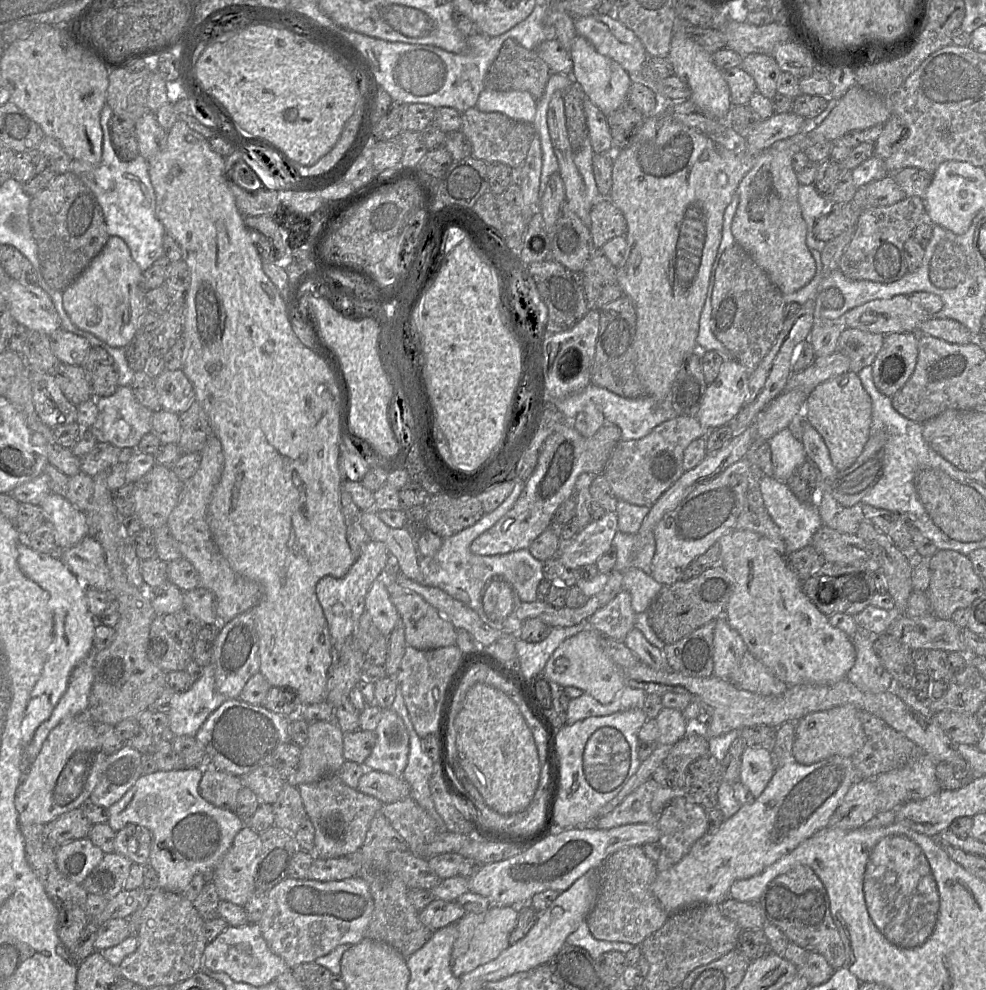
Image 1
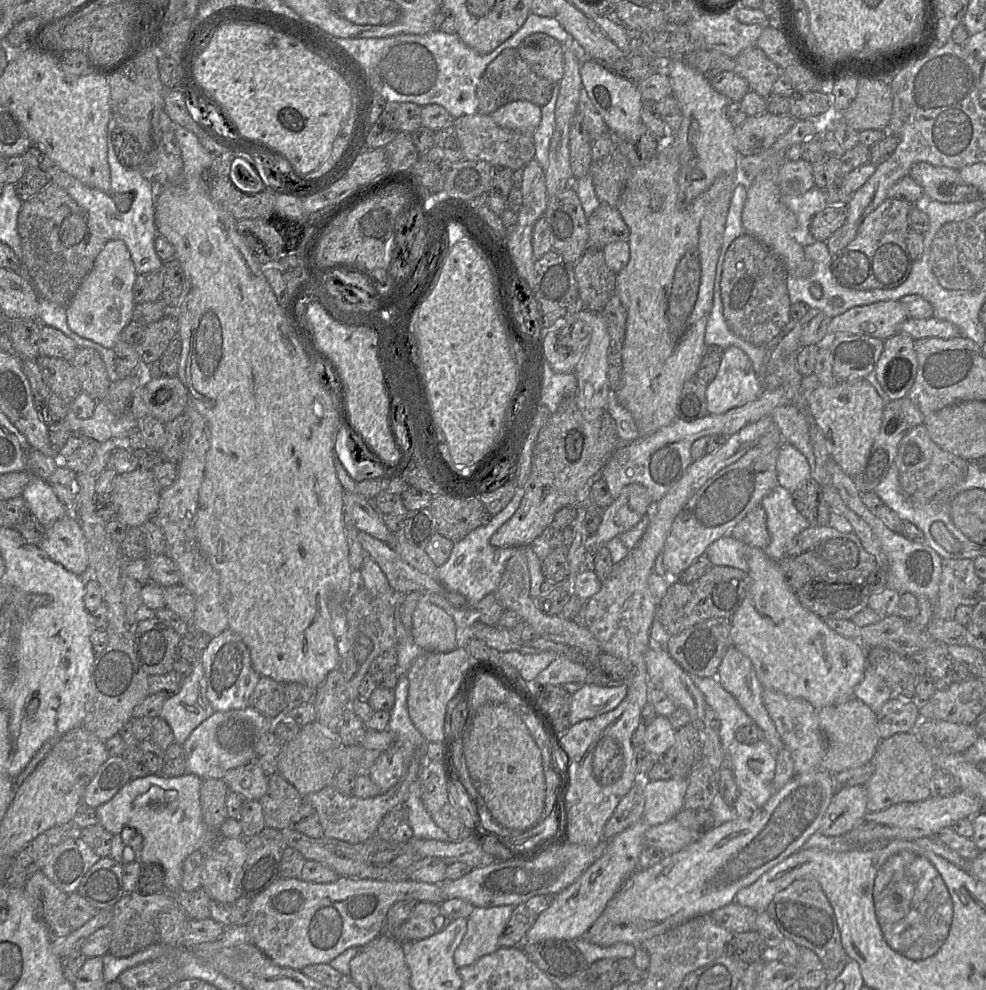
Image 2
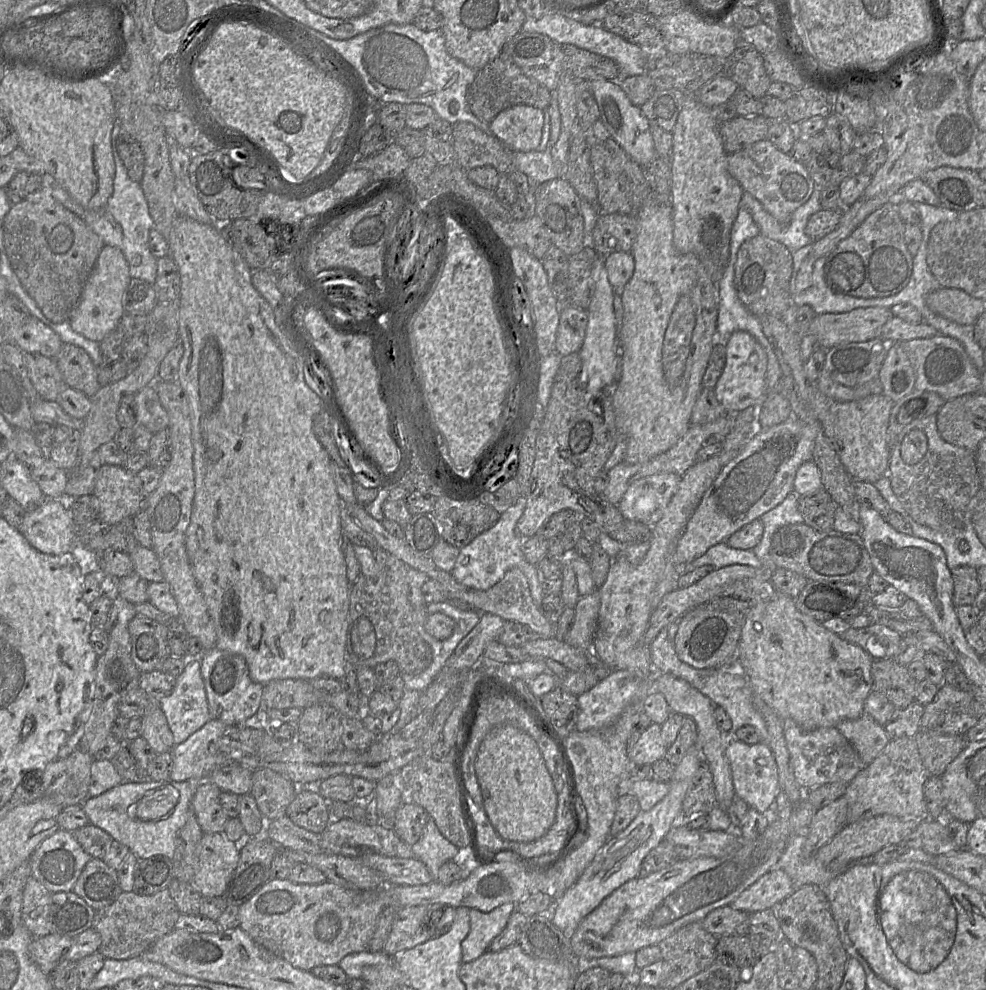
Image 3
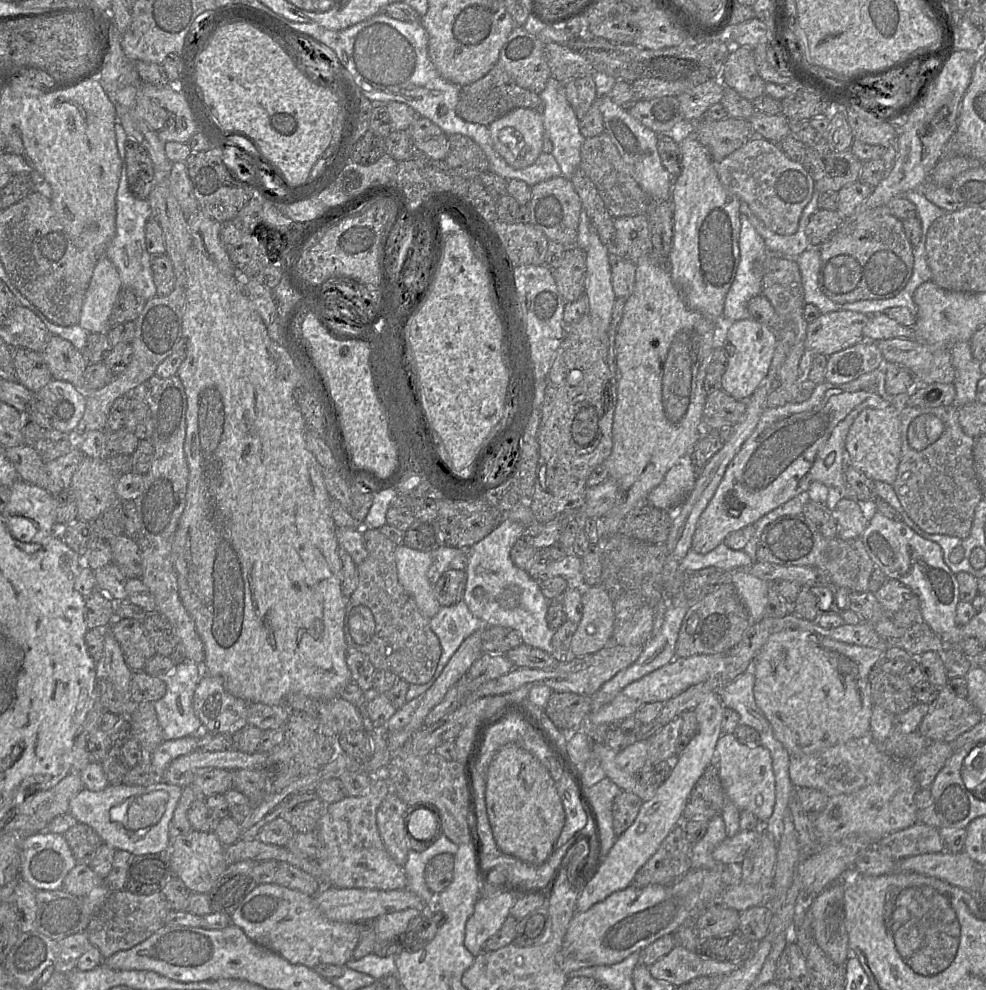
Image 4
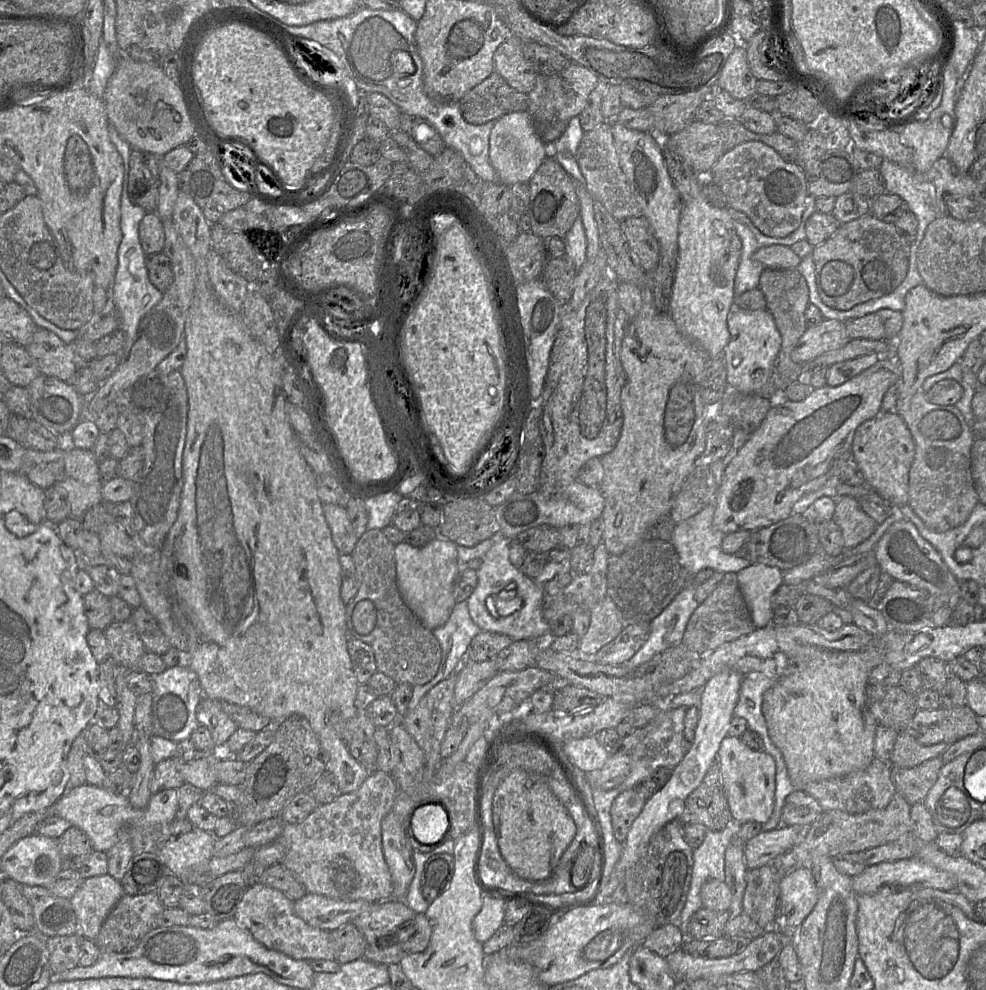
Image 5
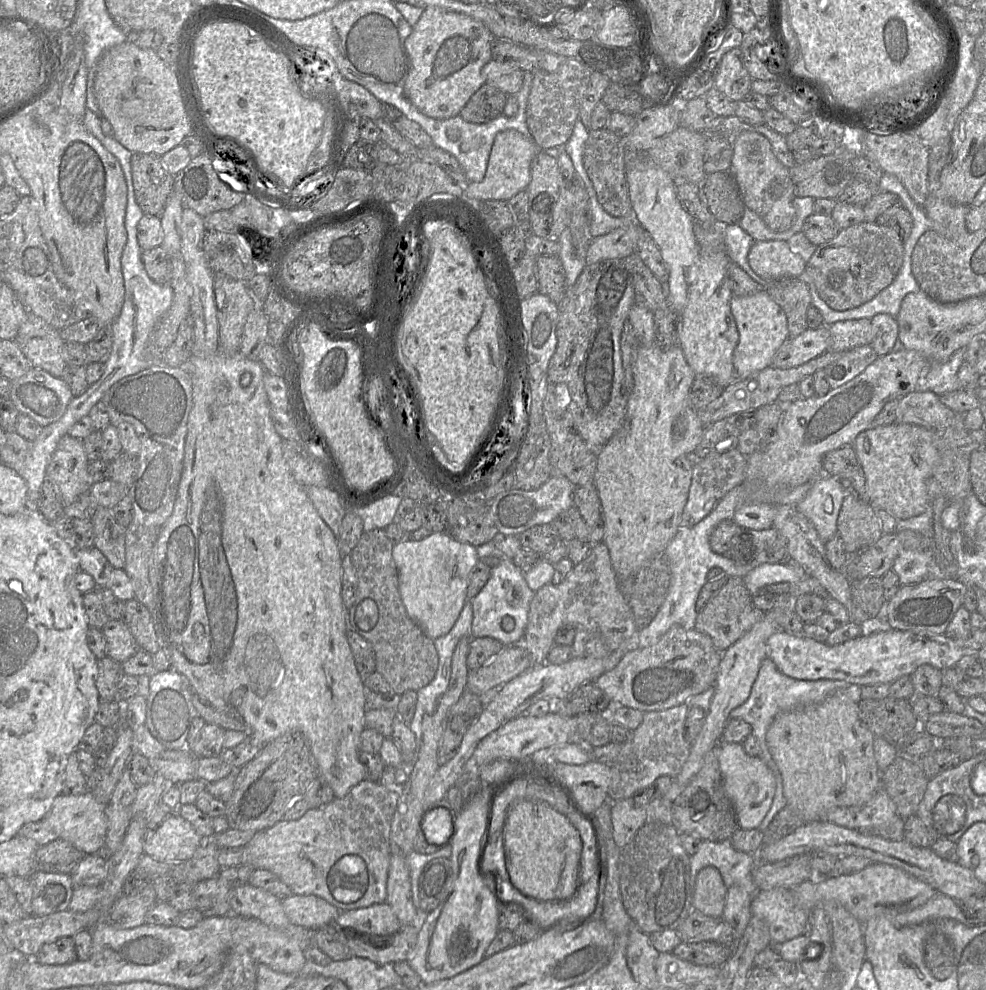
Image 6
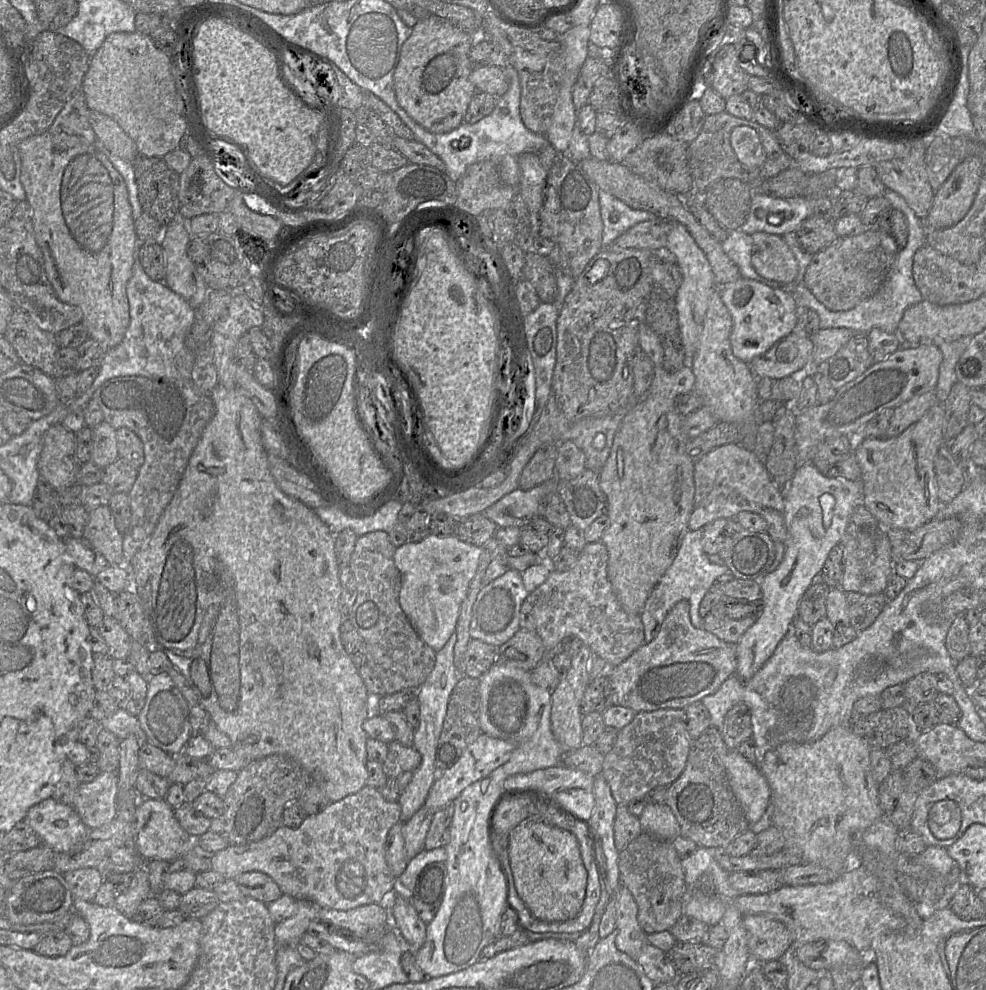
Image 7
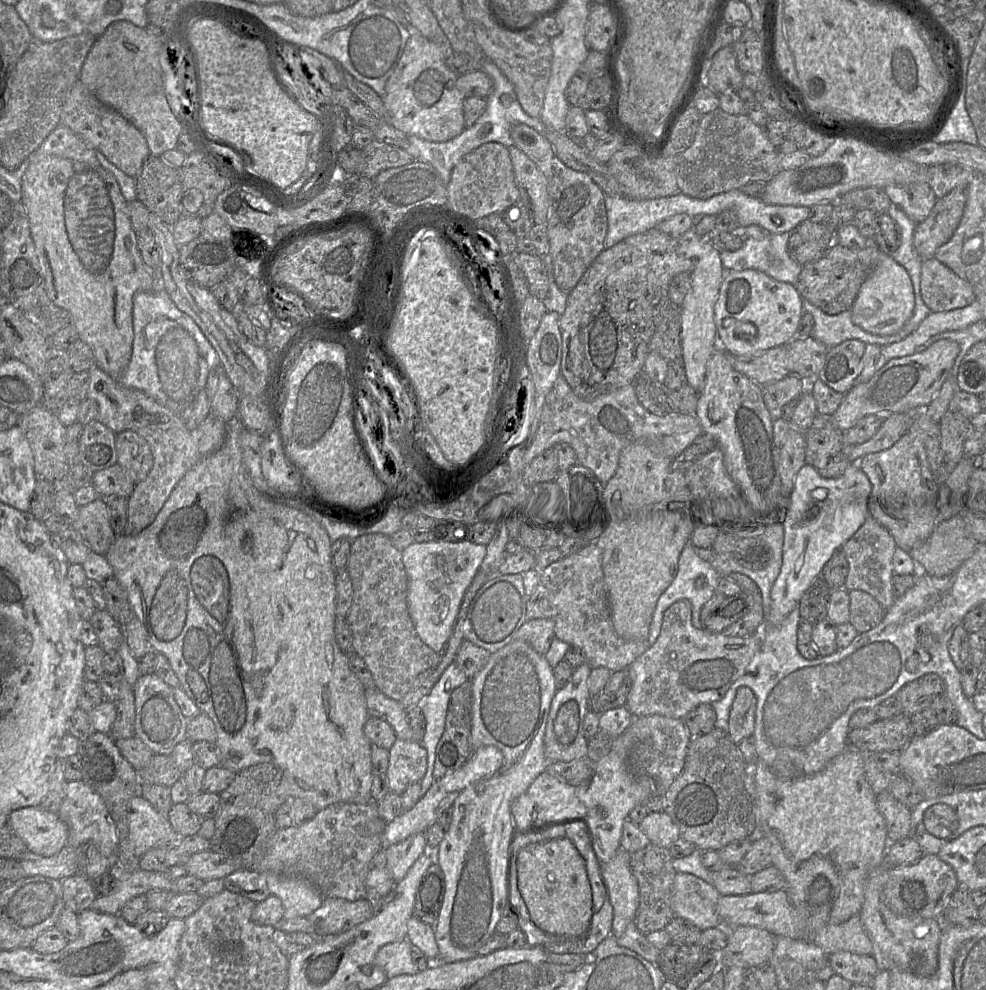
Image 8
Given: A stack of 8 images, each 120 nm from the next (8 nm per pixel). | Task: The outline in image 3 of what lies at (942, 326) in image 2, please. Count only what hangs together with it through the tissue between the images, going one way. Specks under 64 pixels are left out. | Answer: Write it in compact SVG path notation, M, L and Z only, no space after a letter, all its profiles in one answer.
M892 316L881 328L880 339L887 343L908 341L916 338L930 338L939 334L931 325L921 322L911 324L905 320Z

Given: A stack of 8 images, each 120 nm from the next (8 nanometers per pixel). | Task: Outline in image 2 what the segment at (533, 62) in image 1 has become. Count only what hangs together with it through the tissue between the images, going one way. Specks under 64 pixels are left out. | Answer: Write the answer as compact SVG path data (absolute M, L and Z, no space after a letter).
M516 48L504 49L487 65L479 79L476 89L478 112L490 115L499 107L517 100L526 100L539 107L545 106L551 99L554 84L534 73Z

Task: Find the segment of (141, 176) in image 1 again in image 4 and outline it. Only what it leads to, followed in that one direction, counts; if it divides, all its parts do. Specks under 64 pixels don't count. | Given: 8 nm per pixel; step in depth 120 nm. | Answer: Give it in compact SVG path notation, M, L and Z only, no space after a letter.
M120 122L115 124L116 144L121 159L121 177L116 193L116 232L105 249L104 254L110 259L120 276L123 288L133 290L144 302L156 296L156 286L153 280L151 255L146 249L145 227L152 217L147 199L135 198L128 187L125 142L128 139Z

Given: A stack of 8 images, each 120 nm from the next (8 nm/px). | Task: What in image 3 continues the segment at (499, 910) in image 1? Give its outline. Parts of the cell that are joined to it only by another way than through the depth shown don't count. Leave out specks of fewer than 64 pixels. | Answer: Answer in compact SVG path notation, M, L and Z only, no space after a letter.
M508 902L490 912L470 909L470 931L461 943L462 962L471 962L486 951L493 939L506 927L517 904Z

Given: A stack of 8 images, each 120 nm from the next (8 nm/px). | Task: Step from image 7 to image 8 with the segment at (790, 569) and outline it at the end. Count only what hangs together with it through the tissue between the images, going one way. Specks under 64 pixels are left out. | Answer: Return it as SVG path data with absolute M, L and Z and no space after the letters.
M806 463L780 504L783 539L782 565L771 589L766 624L777 626L799 607L805 591L820 577L831 557L870 521L871 484L858 463L835 478L825 478Z

